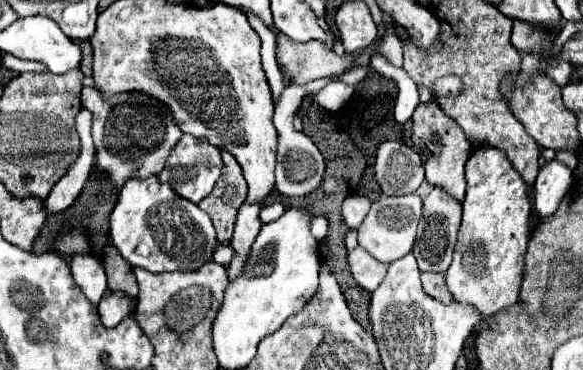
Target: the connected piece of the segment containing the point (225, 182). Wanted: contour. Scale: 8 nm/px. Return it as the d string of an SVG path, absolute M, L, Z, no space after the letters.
M221 152L221 158L223 174L215 184L215 190L199 202L199 208L209 214L217 230L217 238L223 244L233 236L237 210L247 198L247 184L241 174L241 168L237 166L235 156L229 152Z

